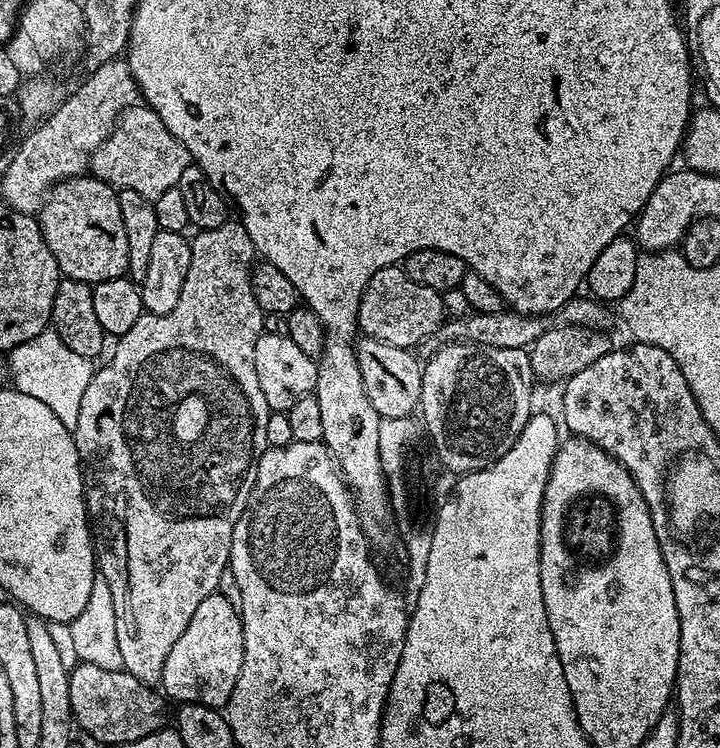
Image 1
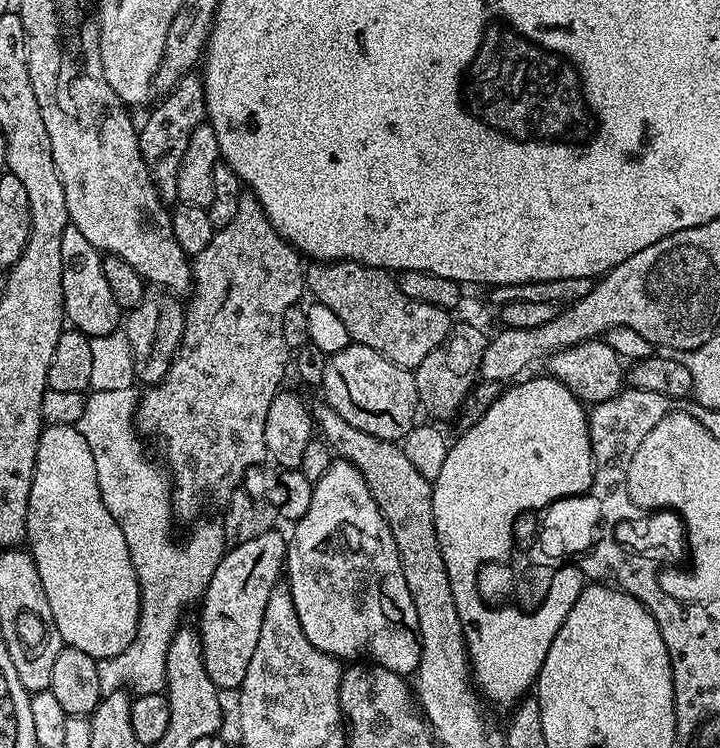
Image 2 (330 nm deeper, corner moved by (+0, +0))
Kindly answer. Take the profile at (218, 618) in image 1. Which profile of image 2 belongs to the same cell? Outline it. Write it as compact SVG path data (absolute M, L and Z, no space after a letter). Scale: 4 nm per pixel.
M266 532L250 542L229 547L218 562L218 570L214 570L214 578L210 578L210 586L206 586L199 601L198 631L202 642L202 662L206 666L206 678L217 689L239 689L240 683L246 678L246 670L250 667L250 658L254 658L254 650L258 650L258 634L262 634L262 618L266 618L266 604L270 602L273 590L281 583L288 559L289 541L285 537L283 540L278 532Z

